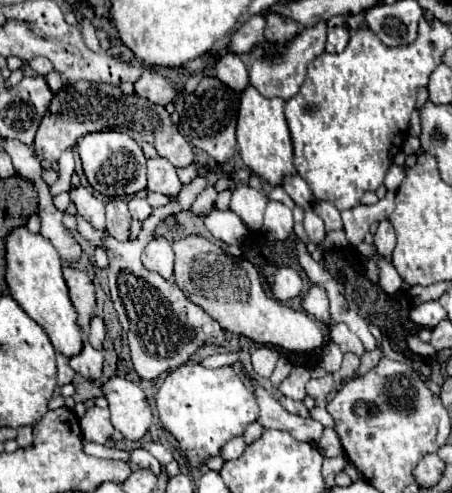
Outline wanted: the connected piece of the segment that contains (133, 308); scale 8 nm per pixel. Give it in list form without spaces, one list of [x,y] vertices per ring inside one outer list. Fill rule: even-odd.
[[[198,176],[190,184],[184,184],[182,192],[178,194],[178,200],[172,204],[160,206],[160,208],[152,208],[152,214],[142,222],[142,230],[140,230],[138,238],[128,240],[128,242],[118,242],[106,230],[96,230],[92,224],[88,224],[84,218],[78,216],[80,236],[86,238],[92,246],[100,246],[110,258],[110,272],[108,272],[110,296],[112,296],[114,308],[120,316],[120,324],[128,336],[134,370],[142,380],[156,380],[162,372],[174,370],[174,368],[186,364],[188,358],[206,344],[228,346],[230,334],[214,318],[210,318],[200,306],[190,302],[174,282],[164,280],[160,274],[146,270],[140,262],[140,254],[142,254],[144,246],[154,238],[158,224],[170,212],[188,210],[190,204],[194,202],[194,198],[206,186],[208,186],[206,176]]]

